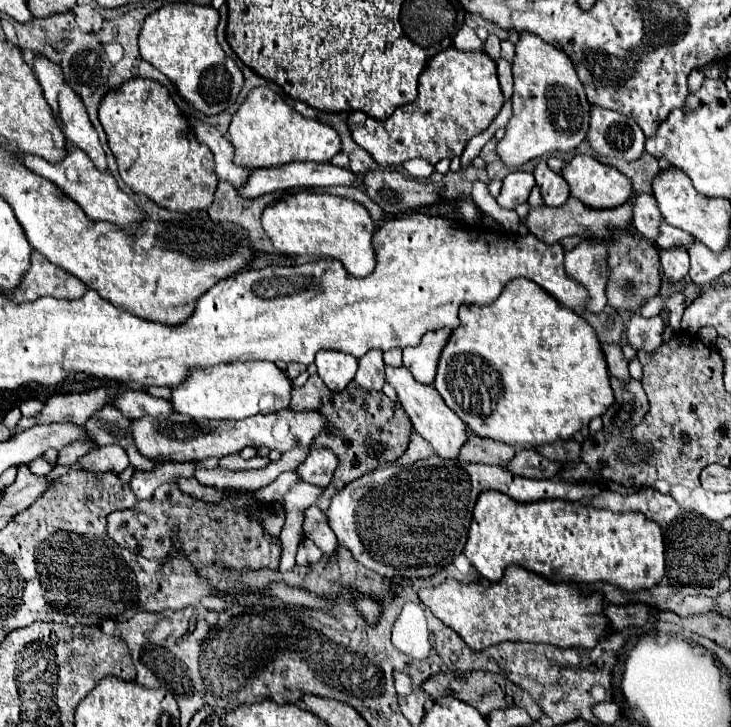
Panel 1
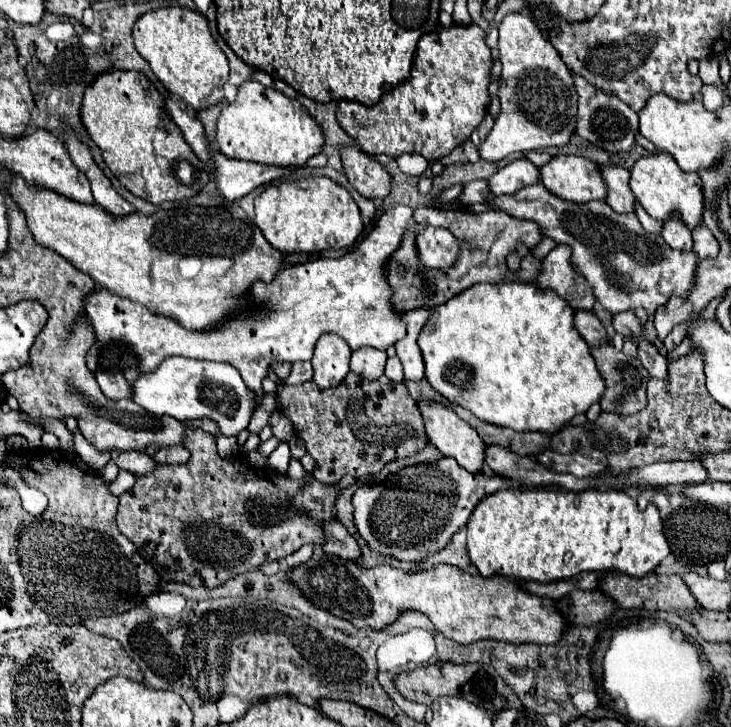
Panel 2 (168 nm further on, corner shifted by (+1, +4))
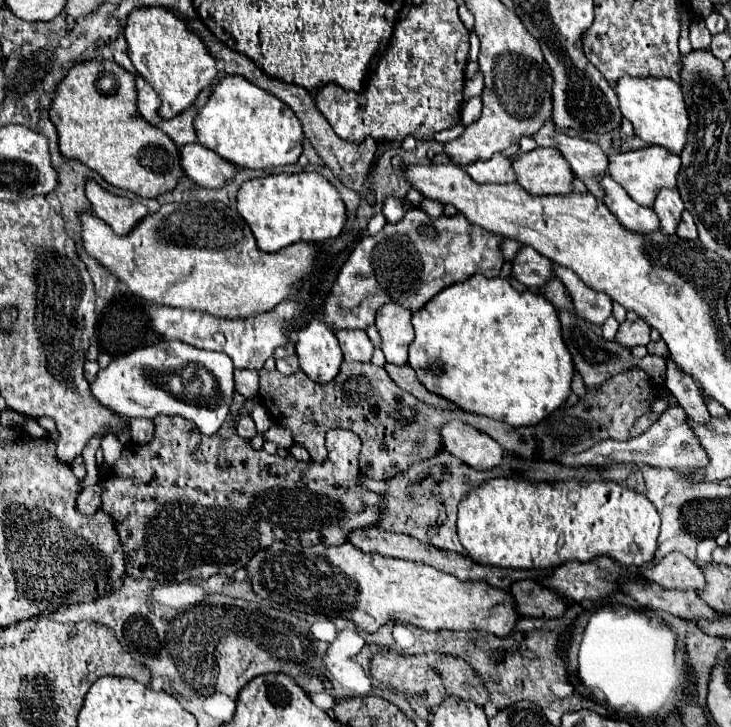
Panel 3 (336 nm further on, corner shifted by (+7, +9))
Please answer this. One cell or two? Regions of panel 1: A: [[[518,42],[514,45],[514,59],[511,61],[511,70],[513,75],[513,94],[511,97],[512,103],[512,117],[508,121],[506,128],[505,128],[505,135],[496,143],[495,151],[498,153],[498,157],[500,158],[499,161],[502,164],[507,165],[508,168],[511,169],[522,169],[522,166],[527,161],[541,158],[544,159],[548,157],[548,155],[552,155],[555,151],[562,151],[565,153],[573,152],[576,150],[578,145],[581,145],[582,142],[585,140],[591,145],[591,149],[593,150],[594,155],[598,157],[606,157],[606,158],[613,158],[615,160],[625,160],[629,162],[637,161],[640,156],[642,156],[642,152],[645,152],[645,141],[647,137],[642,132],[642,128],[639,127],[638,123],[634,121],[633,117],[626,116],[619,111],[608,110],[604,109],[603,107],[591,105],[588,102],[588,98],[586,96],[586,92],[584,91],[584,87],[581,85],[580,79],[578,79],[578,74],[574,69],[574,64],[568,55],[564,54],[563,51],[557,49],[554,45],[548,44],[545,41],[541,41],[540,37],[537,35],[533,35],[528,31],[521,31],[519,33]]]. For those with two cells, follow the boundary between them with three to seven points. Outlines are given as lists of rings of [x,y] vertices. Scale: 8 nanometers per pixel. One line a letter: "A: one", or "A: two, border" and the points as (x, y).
A: two, border (591, 105), (588, 113), (588, 127), (585, 139)

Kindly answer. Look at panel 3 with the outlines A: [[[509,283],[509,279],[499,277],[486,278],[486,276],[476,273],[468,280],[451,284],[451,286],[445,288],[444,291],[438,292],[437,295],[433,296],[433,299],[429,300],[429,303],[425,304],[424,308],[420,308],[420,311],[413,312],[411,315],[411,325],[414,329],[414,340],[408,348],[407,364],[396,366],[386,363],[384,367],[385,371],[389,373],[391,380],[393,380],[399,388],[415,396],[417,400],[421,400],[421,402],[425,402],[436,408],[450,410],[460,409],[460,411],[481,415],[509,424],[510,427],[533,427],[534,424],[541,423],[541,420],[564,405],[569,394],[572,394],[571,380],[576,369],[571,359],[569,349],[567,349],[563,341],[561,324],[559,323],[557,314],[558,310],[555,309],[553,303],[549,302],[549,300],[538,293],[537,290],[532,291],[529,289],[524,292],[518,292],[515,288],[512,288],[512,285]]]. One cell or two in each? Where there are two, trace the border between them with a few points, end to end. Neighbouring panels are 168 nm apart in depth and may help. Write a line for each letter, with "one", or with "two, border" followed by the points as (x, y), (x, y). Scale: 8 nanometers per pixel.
A: two, border (407, 363), (414, 371), (418, 381), (428, 391), (449, 399), (458, 408)

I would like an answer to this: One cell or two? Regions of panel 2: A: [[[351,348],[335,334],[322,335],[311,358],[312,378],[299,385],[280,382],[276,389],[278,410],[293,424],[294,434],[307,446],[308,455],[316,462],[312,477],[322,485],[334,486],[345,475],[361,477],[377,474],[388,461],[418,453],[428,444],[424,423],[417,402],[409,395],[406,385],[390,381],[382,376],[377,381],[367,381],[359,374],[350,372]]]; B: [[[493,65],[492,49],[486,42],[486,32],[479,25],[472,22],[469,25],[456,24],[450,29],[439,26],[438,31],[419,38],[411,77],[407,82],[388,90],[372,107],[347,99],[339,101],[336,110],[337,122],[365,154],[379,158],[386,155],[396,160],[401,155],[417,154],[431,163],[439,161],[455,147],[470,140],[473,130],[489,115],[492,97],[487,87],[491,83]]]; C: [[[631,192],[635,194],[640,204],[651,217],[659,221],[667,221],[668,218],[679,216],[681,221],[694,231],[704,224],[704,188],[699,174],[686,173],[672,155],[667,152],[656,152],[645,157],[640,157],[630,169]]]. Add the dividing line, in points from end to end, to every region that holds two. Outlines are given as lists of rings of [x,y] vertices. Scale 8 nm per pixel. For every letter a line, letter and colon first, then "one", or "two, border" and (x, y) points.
A: two, border (349, 371), (338, 385), (329, 388), (321, 388), (312, 378)
B: one
C: one

